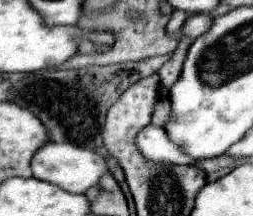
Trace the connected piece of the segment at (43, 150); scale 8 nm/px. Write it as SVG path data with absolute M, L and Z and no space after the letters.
M47 142L45 146L39 148L39 152L31 162L31 168L35 178L57 184L73 194L85 194L89 188L93 188L93 184L99 184L105 172L109 172L107 160L101 154L89 148L77 148L75 144L53 144L53 142Z

